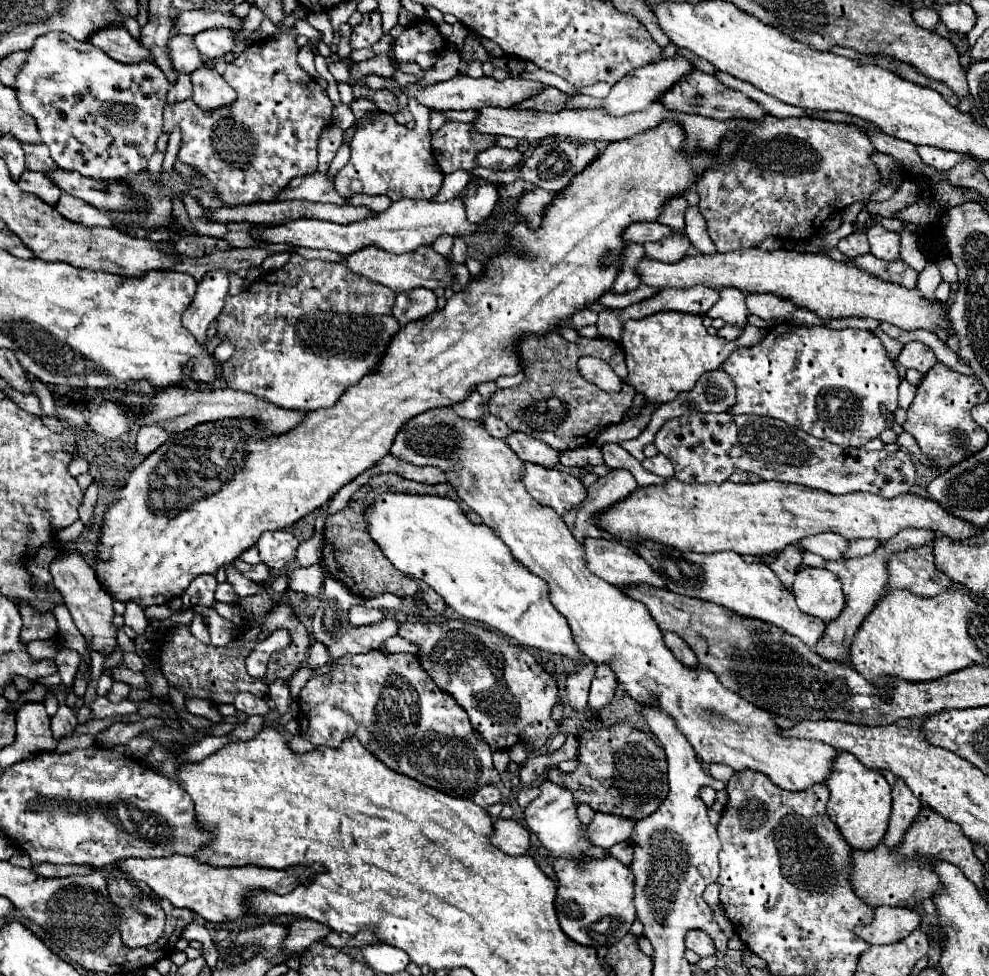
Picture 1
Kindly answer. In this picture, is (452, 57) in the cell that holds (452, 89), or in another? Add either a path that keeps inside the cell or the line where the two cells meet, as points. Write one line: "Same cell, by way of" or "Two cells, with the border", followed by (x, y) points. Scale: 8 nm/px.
Two cells, with the border (417, 83), (423, 87), (433, 86), (438, 82), (443, 82), (452, 79), (454, 78), (454, 76), (458, 75)

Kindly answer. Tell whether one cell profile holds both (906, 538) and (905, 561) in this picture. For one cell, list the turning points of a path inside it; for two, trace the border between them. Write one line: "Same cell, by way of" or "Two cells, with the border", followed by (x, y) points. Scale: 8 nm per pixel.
Two cells, with the border (884, 592), (888, 581), (887, 561), (889, 555), (891, 553), (904, 552), (908, 548), (934, 541)

